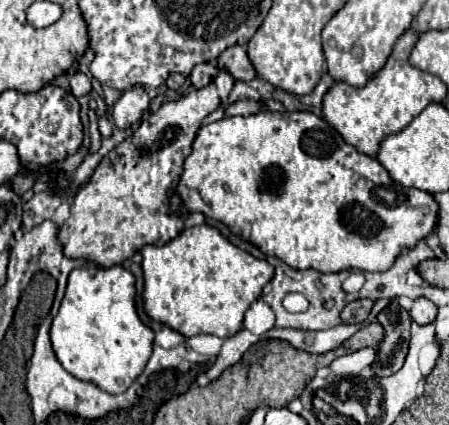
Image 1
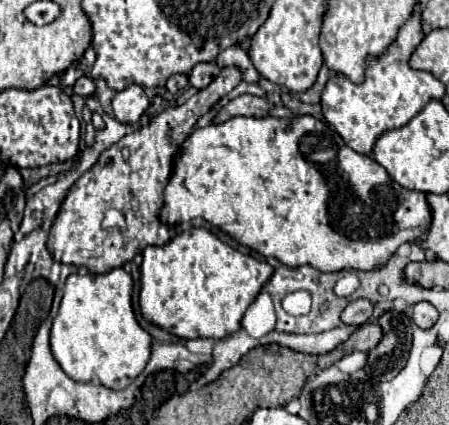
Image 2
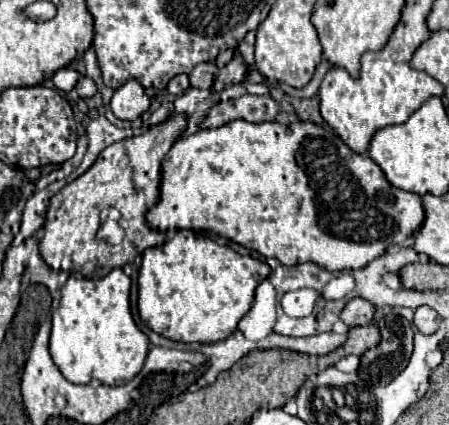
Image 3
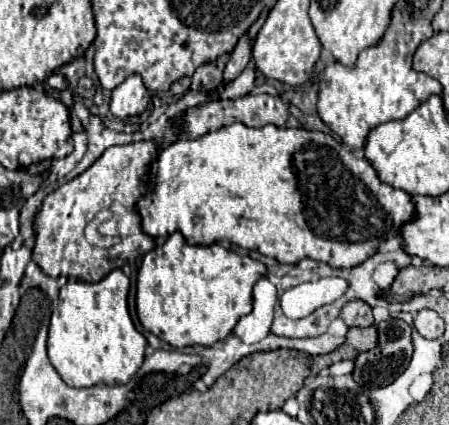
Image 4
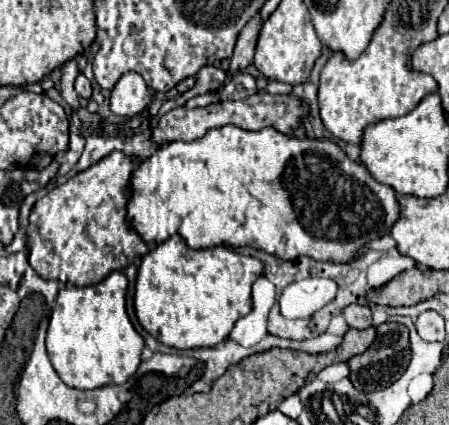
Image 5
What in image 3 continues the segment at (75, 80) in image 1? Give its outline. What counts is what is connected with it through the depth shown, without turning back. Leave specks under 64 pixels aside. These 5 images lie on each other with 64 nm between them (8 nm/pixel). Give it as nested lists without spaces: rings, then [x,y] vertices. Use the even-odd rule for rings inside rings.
[[[88,76],[80,78],[80,80],[78,80],[78,84],[76,84],[76,92],[78,92],[78,96],[80,96],[80,98],[94,96],[94,94],[96,94],[96,84],[94,84],[94,80],[92,80],[92,78],[88,78]]]

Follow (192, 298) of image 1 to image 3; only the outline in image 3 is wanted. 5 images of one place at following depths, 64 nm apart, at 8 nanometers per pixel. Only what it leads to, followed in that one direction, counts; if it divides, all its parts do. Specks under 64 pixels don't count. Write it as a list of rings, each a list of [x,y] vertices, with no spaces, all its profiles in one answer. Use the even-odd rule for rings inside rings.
[[[178,230],[174,238],[166,240],[162,246],[148,248],[142,256],[140,276],[138,276],[138,312],[142,322],[152,328],[154,332],[176,340],[176,342],[218,342],[228,338],[240,318],[250,310],[254,302],[254,290],[256,286],[268,278],[270,266],[266,262],[260,262],[252,256],[242,256],[234,252],[230,246],[218,244],[214,238],[206,236],[204,232],[194,230]]]

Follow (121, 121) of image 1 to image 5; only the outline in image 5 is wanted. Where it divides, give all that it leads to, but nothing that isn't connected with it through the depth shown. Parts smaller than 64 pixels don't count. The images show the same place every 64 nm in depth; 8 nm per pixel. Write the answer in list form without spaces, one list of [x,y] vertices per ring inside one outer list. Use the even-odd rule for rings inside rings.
[[[128,72],[118,80],[118,84],[112,90],[110,110],[120,118],[130,118],[134,114],[140,114],[144,108],[148,108],[150,102],[152,96],[142,76],[136,72]]]

